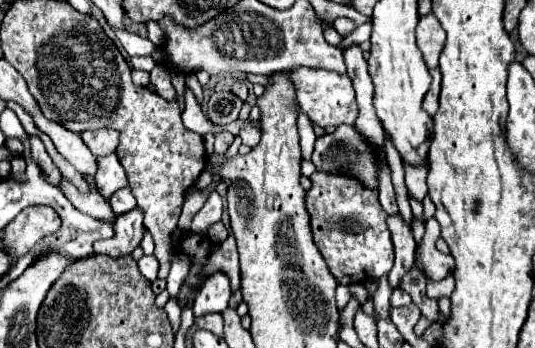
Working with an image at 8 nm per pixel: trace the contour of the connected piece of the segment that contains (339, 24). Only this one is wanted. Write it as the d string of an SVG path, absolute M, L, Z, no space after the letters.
M336 18L334 20L334 30L342 36L348 36L352 30L356 28L356 24L350 20L350 18Z

